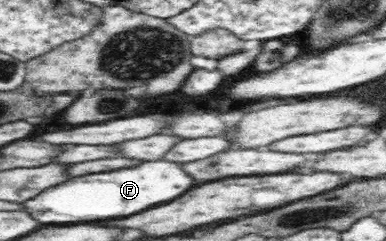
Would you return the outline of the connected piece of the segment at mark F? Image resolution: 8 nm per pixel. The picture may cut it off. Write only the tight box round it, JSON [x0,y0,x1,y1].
[24,161,194,225]

